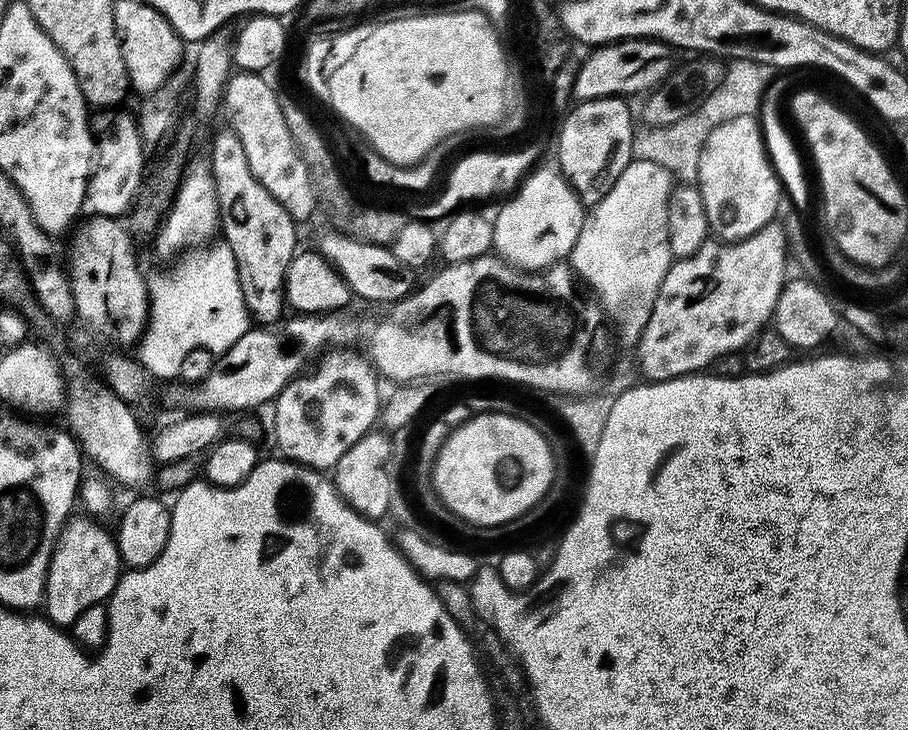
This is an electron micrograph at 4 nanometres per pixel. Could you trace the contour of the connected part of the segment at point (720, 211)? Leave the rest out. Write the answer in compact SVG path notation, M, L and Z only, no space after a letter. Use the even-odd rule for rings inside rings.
M744 115L728 119L710 131L699 152L695 177L703 205L706 206L709 229L721 241L736 243L745 240L777 217L775 214L780 206L782 186L767 155L761 125L754 116Z

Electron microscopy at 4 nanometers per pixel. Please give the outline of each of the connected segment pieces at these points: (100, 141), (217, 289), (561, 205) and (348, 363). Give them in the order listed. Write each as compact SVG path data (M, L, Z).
M119 107L97 111L91 117L92 135L95 137L95 167L88 183L92 186L92 204L96 208L125 208L131 213L136 208L140 186L144 182L144 149L137 117Z
M212 242L191 249L167 266L165 272L147 277L148 325L134 348L135 359L142 367L153 378L161 376L164 380L179 377L182 361L190 350L205 348L213 354L222 354L250 327L250 315L238 282L238 267L226 243Z
M541 166L533 167L520 181L492 220L495 255L526 272L541 272L552 264L567 261L574 250L574 242L578 242L578 234L582 234L586 219L585 204L568 185L559 167Z
M346 346L329 349L317 361L316 370L311 369L296 376L276 396L272 406L274 434L283 457L317 470L330 470L355 442L375 427L382 410L381 381L371 361L352 350L354 349Z

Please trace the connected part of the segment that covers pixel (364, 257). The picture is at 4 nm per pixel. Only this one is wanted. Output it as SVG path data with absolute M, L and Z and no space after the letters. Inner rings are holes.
M328 230L320 240L318 251L347 282L351 293L370 302L388 306L403 300L415 287L415 269L400 262L389 247L358 241L337 230Z

